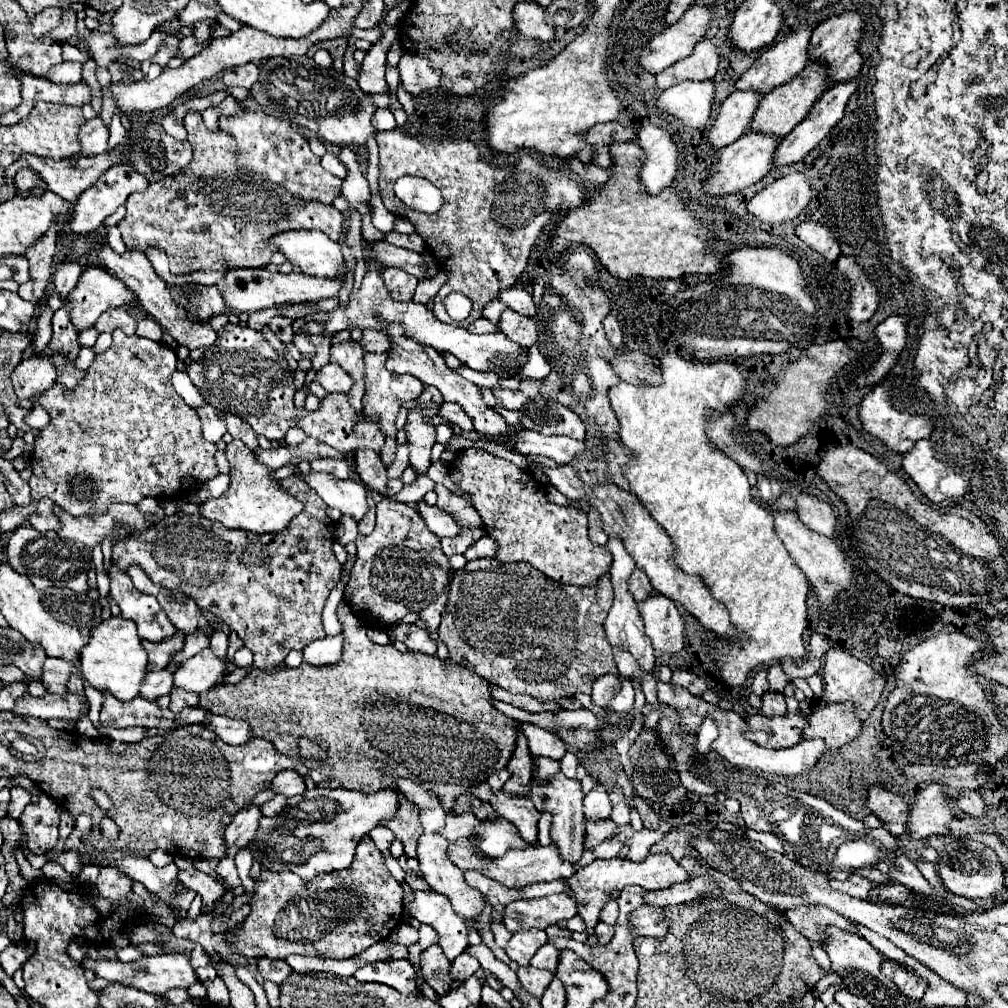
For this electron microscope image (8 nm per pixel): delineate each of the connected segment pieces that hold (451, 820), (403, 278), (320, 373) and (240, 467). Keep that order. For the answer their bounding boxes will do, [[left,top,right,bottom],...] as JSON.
[[443,810,479,842],[383,268,419,300],[313,364,353,394],[199,440,303,534]]

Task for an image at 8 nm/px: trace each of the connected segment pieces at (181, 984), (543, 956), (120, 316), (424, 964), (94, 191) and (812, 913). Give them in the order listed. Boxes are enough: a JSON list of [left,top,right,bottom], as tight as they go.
[[81,954,197,996],[531,944,559,972],[93,308,137,336],[421,944,451,996],[59,164,149,236],[783,908,857,942]]

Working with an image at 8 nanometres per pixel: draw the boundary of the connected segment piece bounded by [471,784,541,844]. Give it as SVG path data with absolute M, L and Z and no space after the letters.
M479 784L471 788L471 792L483 800L489 800L495 812L499 812L503 818L513 822L519 830L519 836L525 842L537 844L537 822L541 818L541 812L531 804L529 798L505 796L503 790L499 794L493 794L487 784Z

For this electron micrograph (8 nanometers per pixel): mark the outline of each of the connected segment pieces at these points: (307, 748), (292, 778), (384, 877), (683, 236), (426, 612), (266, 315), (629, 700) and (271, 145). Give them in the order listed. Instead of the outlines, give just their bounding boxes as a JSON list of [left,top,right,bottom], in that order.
[[299,740,327,760],[269,770,305,796],[225,836,403,958],[547,142,721,280],[419,588,447,630],[247,308,279,330],[607,682,635,714],[219,112,341,204]]

